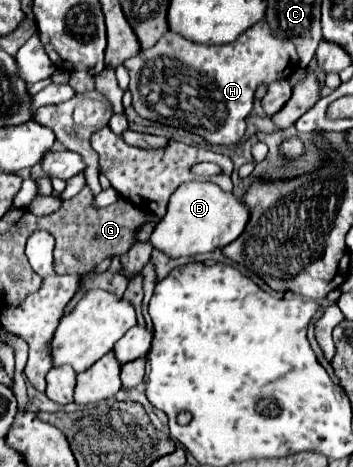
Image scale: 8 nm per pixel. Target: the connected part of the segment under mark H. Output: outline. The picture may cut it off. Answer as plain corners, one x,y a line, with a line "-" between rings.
264,20
250,26
240,38
232,44
220,46
202,46
180,38
178,34
166,32
152,48
138,52
134,58
124,62
130,74
130,94
132,106
138,116
160,122
166,126
182,128
192,134
202,136
210,144
230,146
244,138
246,132
246,116
252,112
254,94
260,84
270,84
276,80
286,80
292,76
294,68
298,68
298,56
292,42
284,42
272,36
268,24

